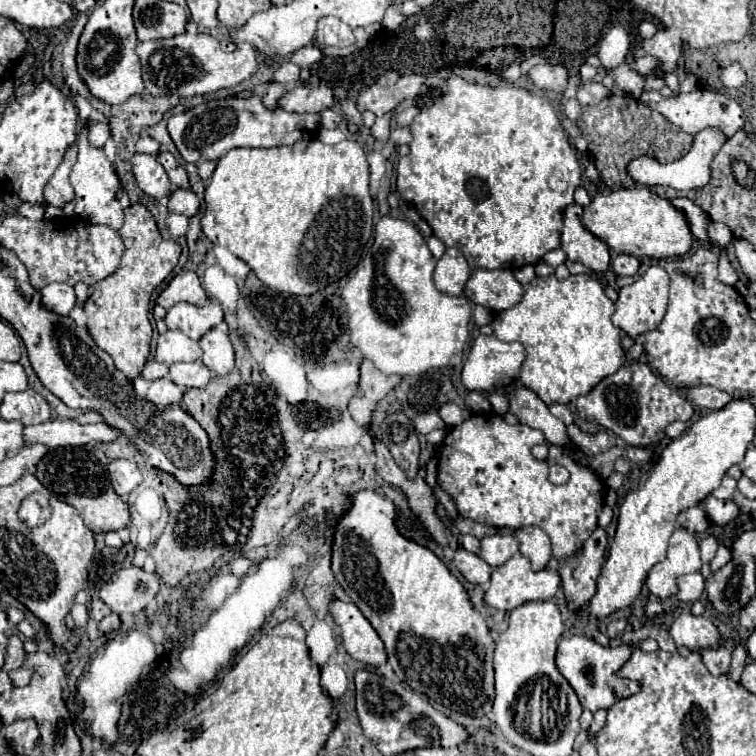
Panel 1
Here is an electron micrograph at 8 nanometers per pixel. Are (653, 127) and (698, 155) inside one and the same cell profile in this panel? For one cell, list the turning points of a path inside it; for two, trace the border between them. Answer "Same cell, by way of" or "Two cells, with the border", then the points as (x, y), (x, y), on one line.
Two cells, with the border (668, 164), (674, 163), (674, 161), (678, 161), (678, 159), (681, 159), (691, 149), (693, 143), (693, 136)

